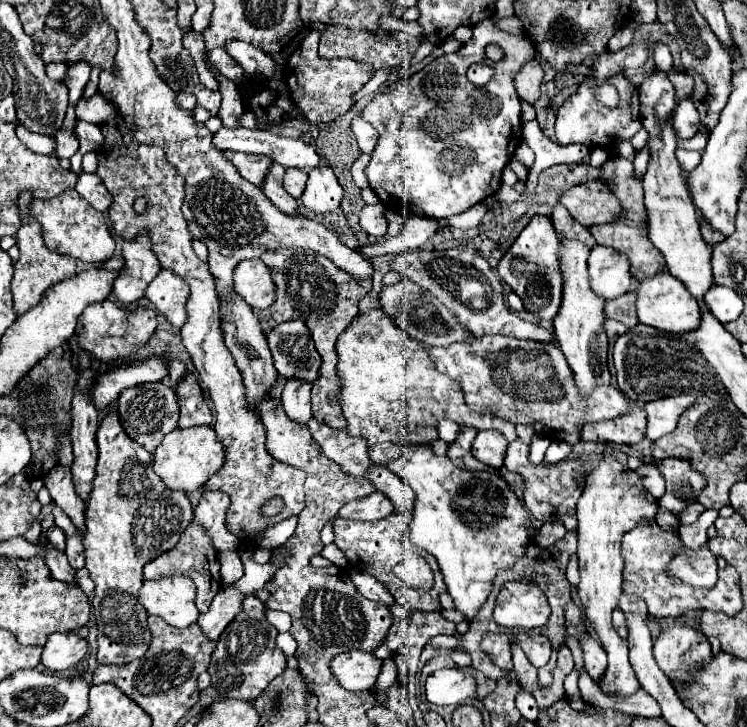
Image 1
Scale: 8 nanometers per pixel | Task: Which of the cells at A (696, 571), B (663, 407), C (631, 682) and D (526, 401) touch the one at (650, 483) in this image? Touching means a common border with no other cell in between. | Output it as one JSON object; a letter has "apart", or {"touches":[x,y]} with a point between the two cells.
{"A":"apart","B":"apart","C":{"touches":[643,486]},"D":"apart"}

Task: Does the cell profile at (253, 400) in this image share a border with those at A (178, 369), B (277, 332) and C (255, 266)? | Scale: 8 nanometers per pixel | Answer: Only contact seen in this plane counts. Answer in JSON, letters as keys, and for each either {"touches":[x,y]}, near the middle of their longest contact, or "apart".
{"A":"apart","B":{"touches":[271,354]},"C":{"touches":[244,300]}}

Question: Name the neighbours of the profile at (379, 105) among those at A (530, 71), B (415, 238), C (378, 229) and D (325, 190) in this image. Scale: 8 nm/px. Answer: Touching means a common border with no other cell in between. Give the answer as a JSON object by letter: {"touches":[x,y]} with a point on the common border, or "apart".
{"A":{"touches":[515,82]},"B":{"touches":[424,216]},"C":{"touches":[383,205]},"D":"apart"}

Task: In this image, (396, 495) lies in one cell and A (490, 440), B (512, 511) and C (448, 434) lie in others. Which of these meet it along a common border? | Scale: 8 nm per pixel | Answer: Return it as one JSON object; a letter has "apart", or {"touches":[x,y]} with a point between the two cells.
{"A":"apart","B":{"touches":[406,484]},"C":"apart"}

